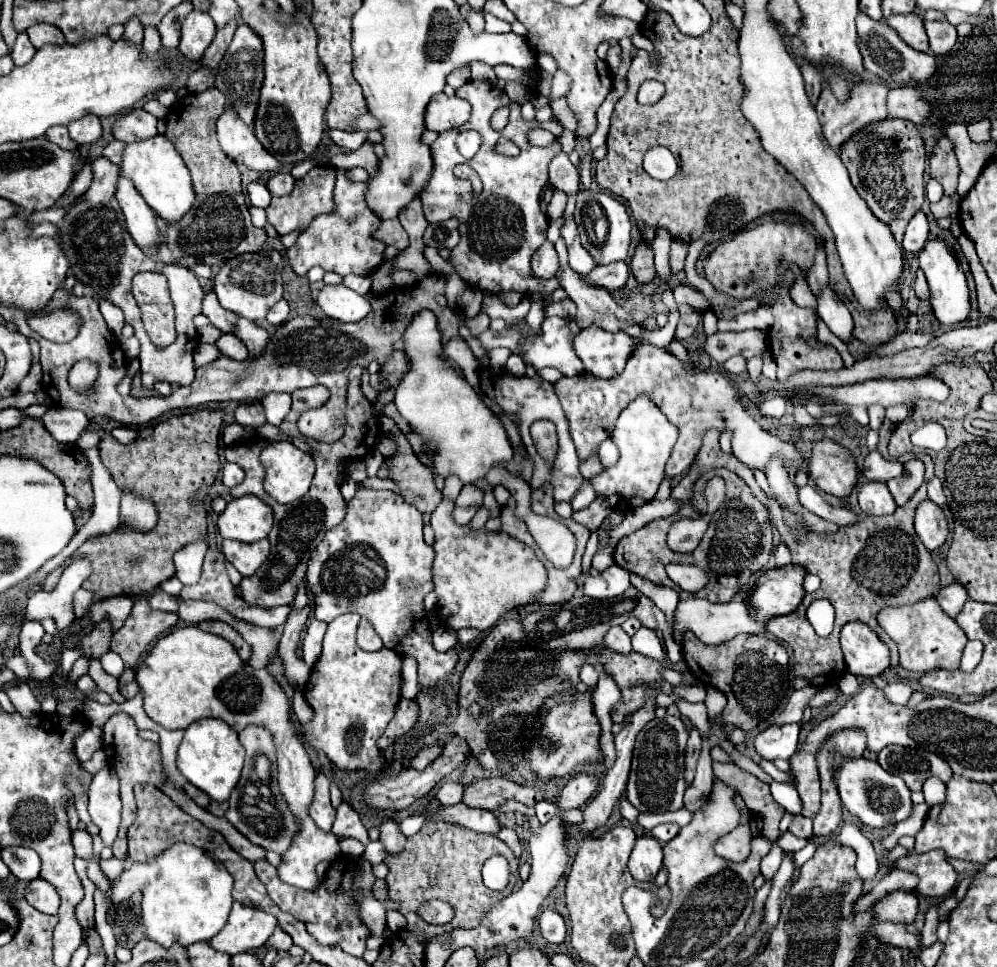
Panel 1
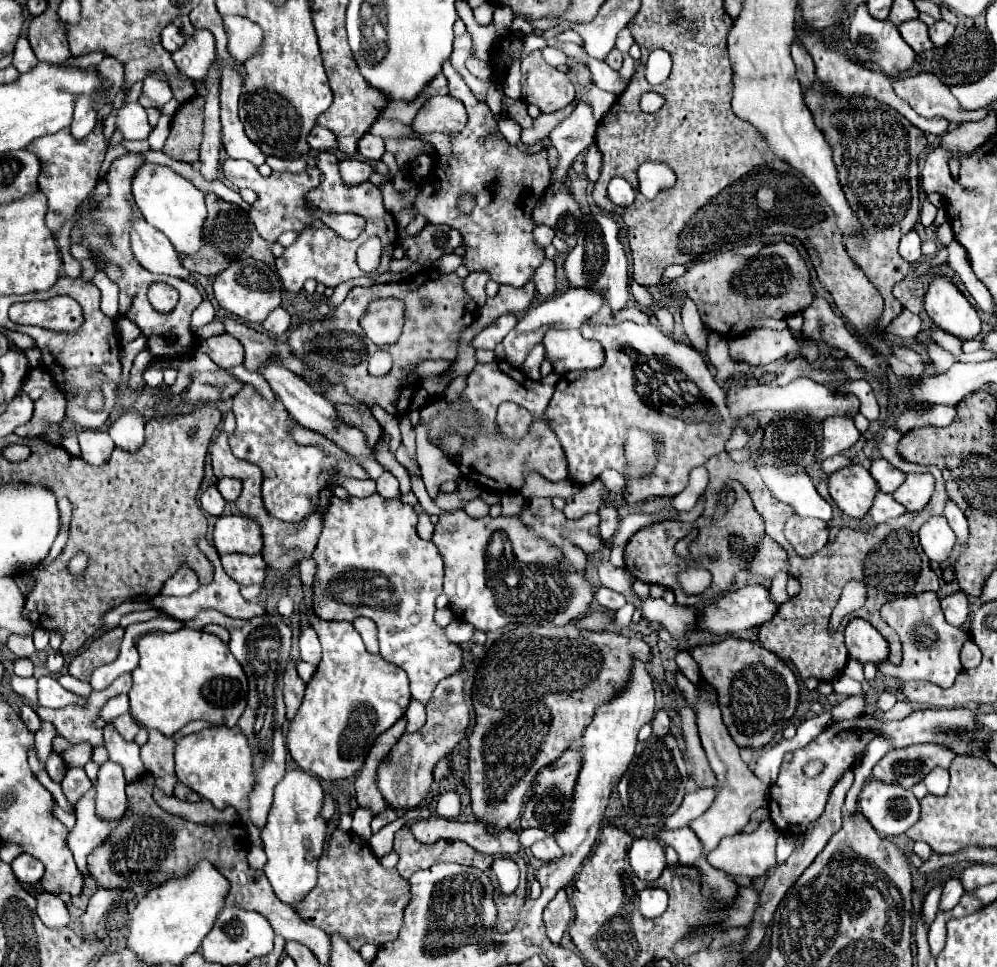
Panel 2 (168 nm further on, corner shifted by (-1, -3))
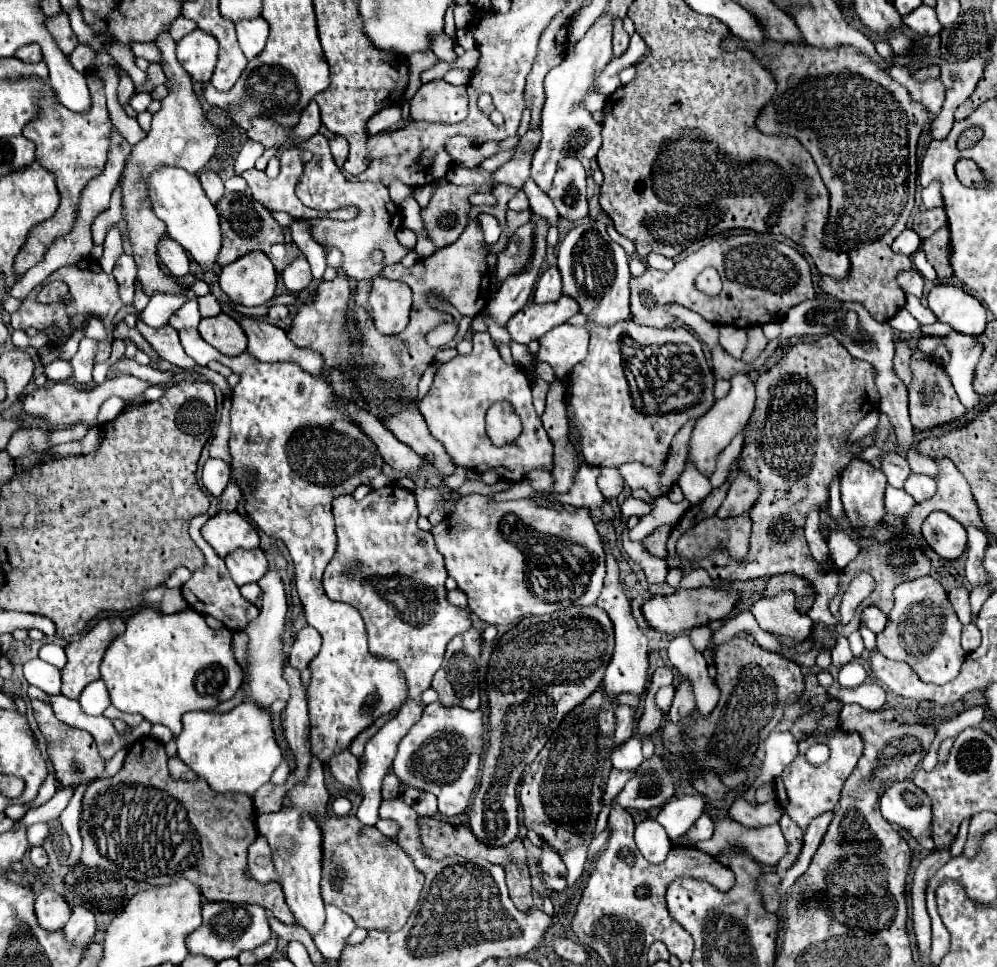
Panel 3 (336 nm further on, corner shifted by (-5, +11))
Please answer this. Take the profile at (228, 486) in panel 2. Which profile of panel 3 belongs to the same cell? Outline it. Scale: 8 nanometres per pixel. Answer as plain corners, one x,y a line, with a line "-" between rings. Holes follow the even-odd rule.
231,480
225,488
225,492
221,494
221,510
235,510
241,498
243,498
243,492
241,492
239,484

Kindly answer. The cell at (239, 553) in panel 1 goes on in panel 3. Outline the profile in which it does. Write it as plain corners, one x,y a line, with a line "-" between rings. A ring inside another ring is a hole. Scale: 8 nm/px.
261,548
233,550
229,556
225,556
225,564
227,564
227,568
229,568
229,572
231,572
237,586
257,582
269,570
265,552

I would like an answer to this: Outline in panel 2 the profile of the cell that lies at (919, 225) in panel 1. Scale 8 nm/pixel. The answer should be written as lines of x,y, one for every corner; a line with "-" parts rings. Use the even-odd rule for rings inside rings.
915,230
907,232
903,238
901,238
901,244
899,244
899,254
901,258
905,258
909,264
915,264
919,258
921,258
921,238

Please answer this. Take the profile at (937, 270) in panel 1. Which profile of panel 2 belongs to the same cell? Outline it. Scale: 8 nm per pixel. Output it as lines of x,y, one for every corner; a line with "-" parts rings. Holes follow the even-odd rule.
937,276
925,294
925,312
945,332
971,340
981,332
981,320
967,298
945,276

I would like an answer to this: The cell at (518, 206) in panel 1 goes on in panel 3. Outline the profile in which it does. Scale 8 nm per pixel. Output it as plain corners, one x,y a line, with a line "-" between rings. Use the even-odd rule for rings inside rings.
441,34
441,36
437,36
437,40
433,42
433,48
431,48
435,54
437,54
437,58
439,60
443,60
443,62
455,62
457,60
457,54
455,54
455,50
453,50
453,40
447,36
447,34

